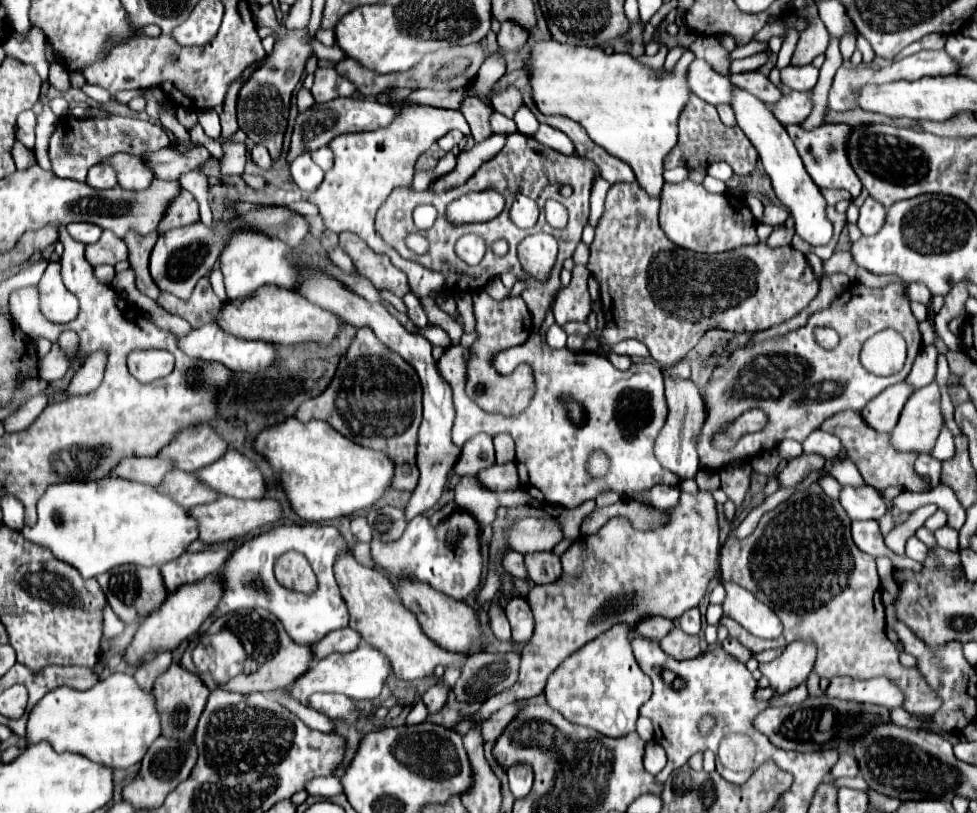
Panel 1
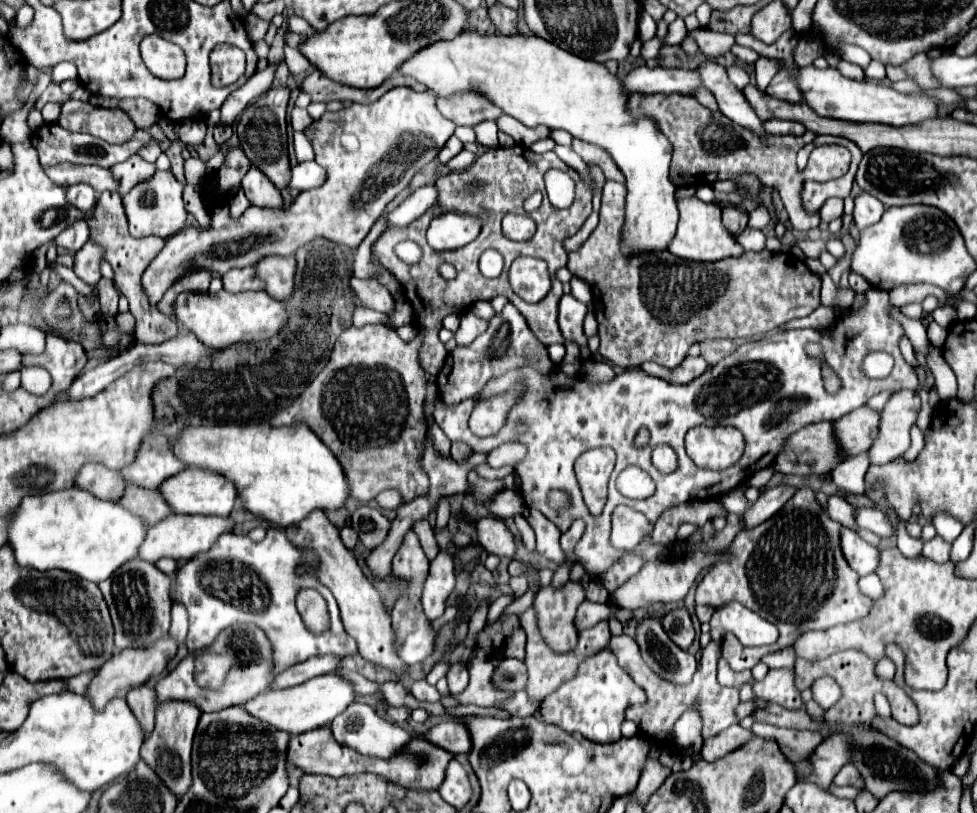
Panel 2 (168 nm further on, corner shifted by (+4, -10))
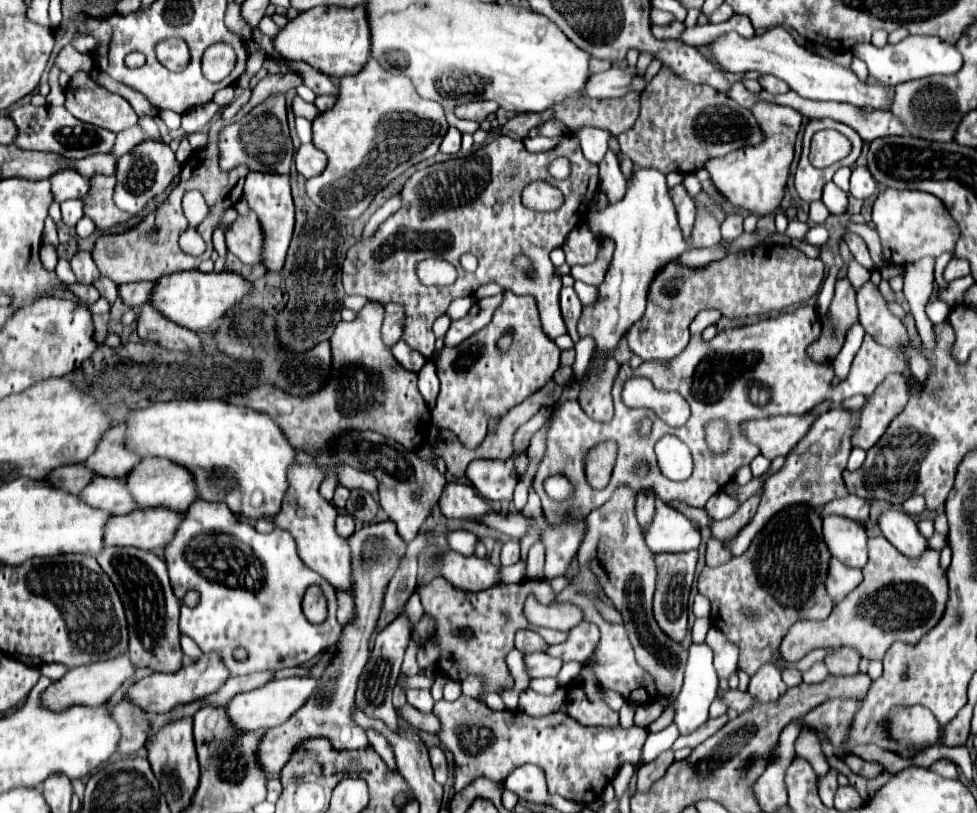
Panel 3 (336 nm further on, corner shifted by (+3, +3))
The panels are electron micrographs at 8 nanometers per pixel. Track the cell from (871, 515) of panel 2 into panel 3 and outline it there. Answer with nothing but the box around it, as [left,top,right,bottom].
[879,511,927,557]

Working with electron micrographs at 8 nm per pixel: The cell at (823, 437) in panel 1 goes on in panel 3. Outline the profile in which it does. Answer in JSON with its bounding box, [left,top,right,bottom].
[847,447,865,471]

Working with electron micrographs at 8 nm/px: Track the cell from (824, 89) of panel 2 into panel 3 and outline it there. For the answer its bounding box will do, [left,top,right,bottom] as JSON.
[707,27,891,109]

